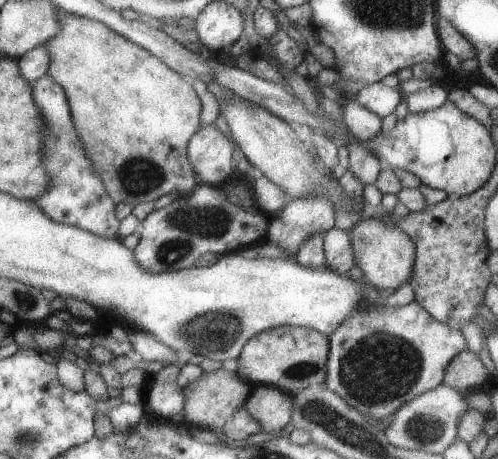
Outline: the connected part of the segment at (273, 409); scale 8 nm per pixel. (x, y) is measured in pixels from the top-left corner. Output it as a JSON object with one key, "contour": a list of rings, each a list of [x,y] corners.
{"contour":[[[255,386],[244,408],[263,432],[278,433],[291,422],[292,397],[273,387]]]}

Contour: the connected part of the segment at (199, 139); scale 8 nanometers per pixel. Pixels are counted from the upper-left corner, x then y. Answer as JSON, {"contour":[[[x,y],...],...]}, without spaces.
{"contour":[[[213,123],[190,138],[187,158],[199,182],[221,187],[232,176],[232,156],[236,145]]]}

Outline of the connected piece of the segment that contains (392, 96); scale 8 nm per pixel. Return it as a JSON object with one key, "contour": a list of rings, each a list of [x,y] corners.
{"contour":[[[379,81],[366,84],[354,96],[354,99],[363,108],[368,108],[371,112],[384,119],[387,115],[396,111],[403,97],[404,93],[400,87],[389,88]]]}

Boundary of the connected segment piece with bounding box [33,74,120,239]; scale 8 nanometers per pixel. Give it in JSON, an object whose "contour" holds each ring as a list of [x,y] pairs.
{"contour":[[[44,74],[33,85],[33,96],[45,121],[43,166],[50,176],[49,188],[34,201],[35,204],[55,222],[74,226],[103,238],[120,238],[120,221],[115,214],[117,205],[107,194],[78,139],[64,88]]]}

